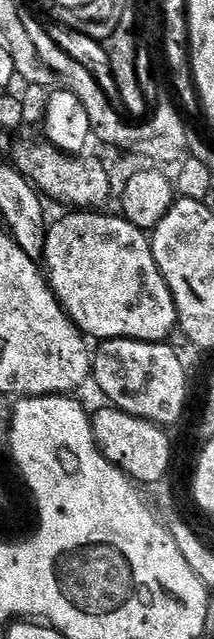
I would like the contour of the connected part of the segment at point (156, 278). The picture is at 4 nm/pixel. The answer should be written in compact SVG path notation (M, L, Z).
M76 210L47 229L43 257L49 285L76 327L89 337L166 342L179 316L151 239L123 216L102 213Z

